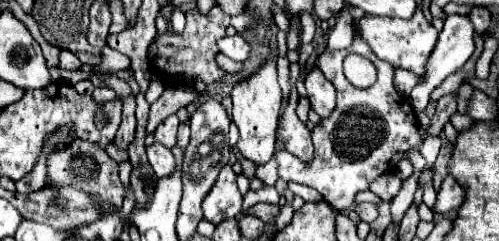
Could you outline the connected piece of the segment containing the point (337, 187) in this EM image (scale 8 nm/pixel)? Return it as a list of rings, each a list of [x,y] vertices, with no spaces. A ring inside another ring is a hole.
[[[352,23],[352,29],[354,41],[348,49],[324,51],[316,59],[316,65],[322,71],[322,75],[336,87],[338,101],[336,109],[332,111],[332,117],[322,119],[320,125],[312,129],[314,159],[306,167],[298,157],[294,157],[288,151],[274,153],[278,163],[278,177],[282,177],[284,181],[314,187],[322,197],[328,197],[328,201],[332,201],[332,205],[336,205],[336,209],[340,211],[352,207],[354,197],[360,191],[366,191],[372,179],[376,179],[382,173],[394,173],[398,161],[408,159],[410,151],[418,151],[422,145],[422,135],[418,133],[414,109],[406,97],[396,93],[396,87],[392,83],[396,67],[374,55],[374,51],[362,41],[356,23]],[[350,53],[370,59],[378,69],[378,79],[372,87],[358,89],[344,77],[342,61]]]

